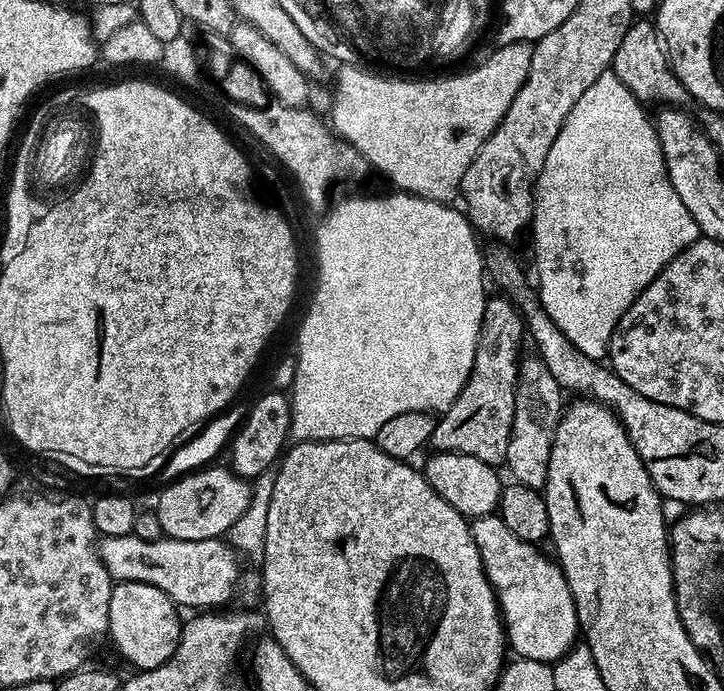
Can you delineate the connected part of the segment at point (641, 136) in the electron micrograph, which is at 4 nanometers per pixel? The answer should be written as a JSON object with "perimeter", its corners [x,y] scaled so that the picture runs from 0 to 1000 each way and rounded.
{"perimeter":[[[845,103],[834,104],[793,148],[793,159],[787,159],[771,200],[765,200],[749,252],[740,259],[732,337],[740,357],[746,440],[760,454],[765,472],[820,522],[838,517],[843,489],[881,425],[942,360],[968,346],[953,304],[942,298],[931,269],[925,269],[912,203],[890,156]]]}

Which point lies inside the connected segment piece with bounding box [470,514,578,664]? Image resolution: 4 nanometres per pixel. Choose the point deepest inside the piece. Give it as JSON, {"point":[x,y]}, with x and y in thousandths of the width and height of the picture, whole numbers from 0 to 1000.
{"point":[743,884]}

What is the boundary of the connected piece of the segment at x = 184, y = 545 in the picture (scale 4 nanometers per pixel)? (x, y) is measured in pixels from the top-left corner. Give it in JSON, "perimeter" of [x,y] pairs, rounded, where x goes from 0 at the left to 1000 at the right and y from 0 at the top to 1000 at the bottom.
{"perimeter":[[[146,776],[137,783],[138,806],[156,841],[202,842],[218,848],[250,881],[298,883],[320,861],[327,861],[333,844],[331,810],[314,780],[240,781],[222,779],[203,781],[189,776]]]}

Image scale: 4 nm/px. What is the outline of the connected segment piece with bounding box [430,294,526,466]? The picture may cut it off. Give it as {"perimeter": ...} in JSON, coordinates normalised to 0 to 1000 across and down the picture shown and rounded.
{"perimeter":[[[695,425],[684,427],[675,427],[669,436],[669,459],[646,556],[638,559],[633,576],[604,606],[594,643],[605,654],[649,657],[660,669],[691,674],[702,664],[713,541],[721,518],[717,504],[727,492],[727,476],[713,441]]]}

